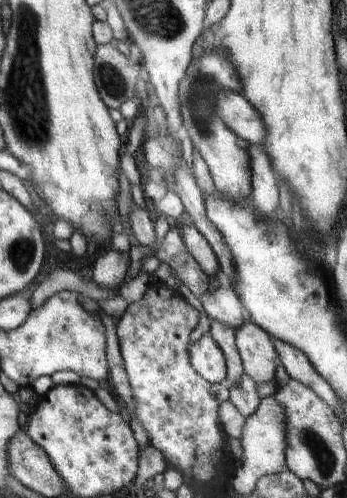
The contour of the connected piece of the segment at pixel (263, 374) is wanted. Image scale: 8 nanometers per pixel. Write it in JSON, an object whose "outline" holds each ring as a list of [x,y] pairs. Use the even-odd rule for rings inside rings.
{"outline":[[[246,320],[235,332],[235,345],[241,356],[244,372],[256,384],[266,384],[274,378],[278,366],[276,344],[257,324]]]}

